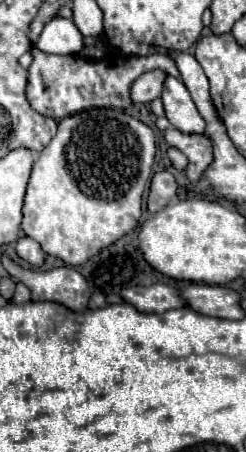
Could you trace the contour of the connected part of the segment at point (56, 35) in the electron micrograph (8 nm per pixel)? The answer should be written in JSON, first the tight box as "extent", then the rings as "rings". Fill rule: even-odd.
{"extent":[37,17,83,55],"rings":[[[53,17],[45,25],[45,29],[37,41],[37,47],[45,53],[73,55],[83,49],[83,37],[71,19]]]}

